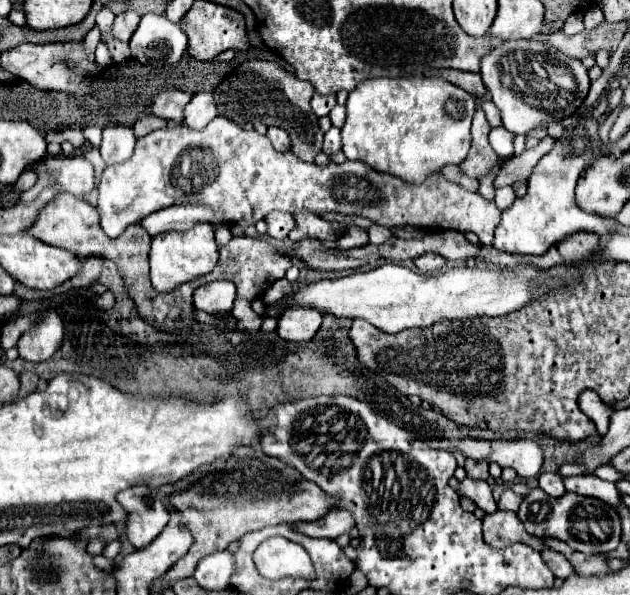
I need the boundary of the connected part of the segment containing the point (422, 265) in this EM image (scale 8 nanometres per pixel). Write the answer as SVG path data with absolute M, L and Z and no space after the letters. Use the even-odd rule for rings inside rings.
M428 252L428 254L418 256L418 258L414 260L414 264L416 264L416 268L418 268L420 272L436 272L436 270L440 270L440 268L446 266L446 258L442 258L440 254Z

